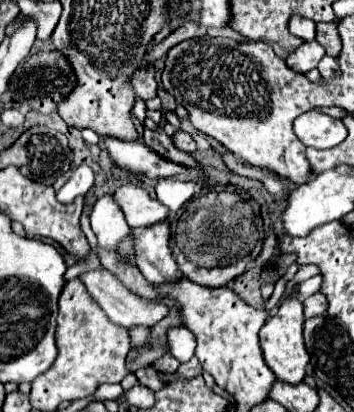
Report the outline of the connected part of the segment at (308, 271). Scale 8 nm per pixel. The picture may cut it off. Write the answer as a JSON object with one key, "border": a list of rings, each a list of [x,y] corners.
{"border":[[[303,266],[303,268],[293,276],[293,280],[287,282],[287,290],[293,288],[295,284],[301,284],[303,280],[307,280],[307,278],[311,278],[311,276],[315,276],[315,274],[319,274],[319,268],[317,268],[317,266]]]}

